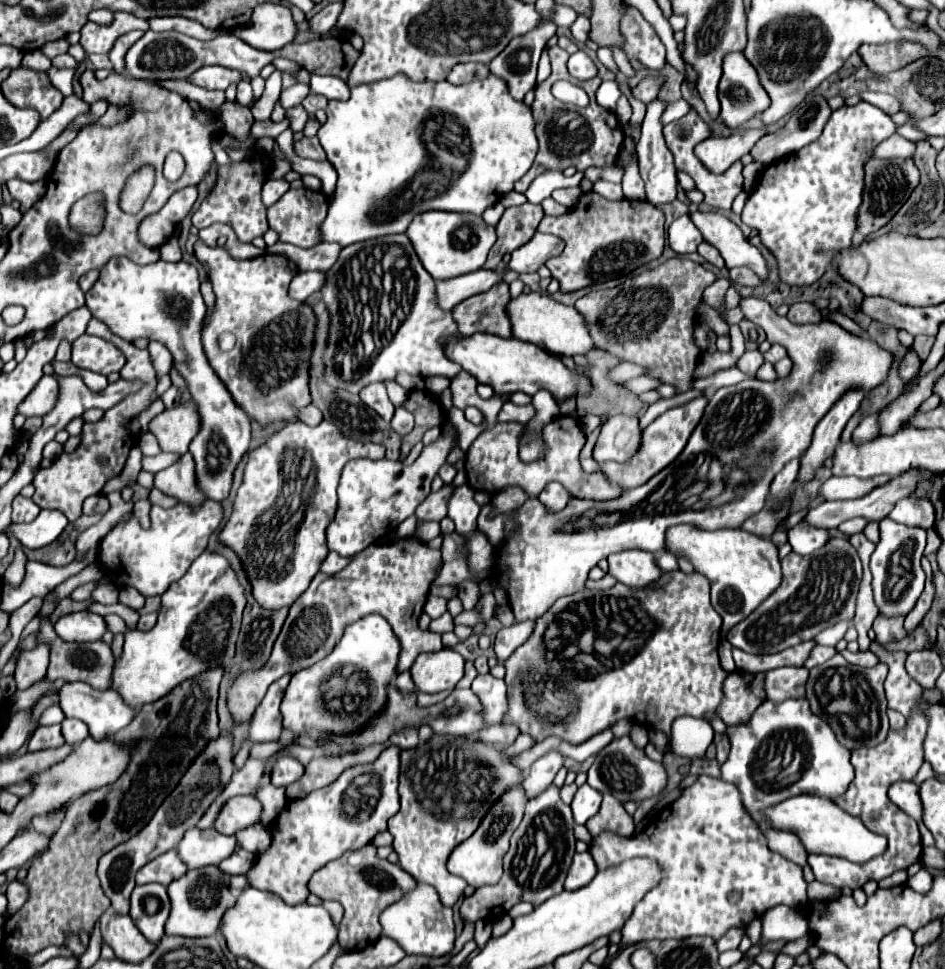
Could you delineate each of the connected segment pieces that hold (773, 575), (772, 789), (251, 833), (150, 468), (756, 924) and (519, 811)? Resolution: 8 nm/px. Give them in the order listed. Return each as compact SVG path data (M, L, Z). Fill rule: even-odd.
M673 526L667 530L667 550L685 554L697 572L711 582L711 604L723 618L723 632L727 634L735 624L745 620L775 588L781 584L781 562L777 546L771 540L753 536L743 530L697 530L691 526Z
M789 698L785 702L767 700L747 724L727 728L727 736L731 750L721 766L721 778L739 788L747 812L767 838L767 846L783 858L805 866L809 854L801 846L801 840L793 832L775 828L767 820L765 810L799 794L813 794L825 800L839 798L853 780L851 752L839 744L831 726L811 712L805 698Z
M257 824L253 828L237 832L235 838L237 838L237 842L241 844L243 850L247 850L247 852L251 852L255 856L259 856L259 852L265 852L269 848L269 844L271 844L271 832L263 824Z
M163 452L163 454L157 454L157 456L153 456L153 458L143 458L143 470L155 474L155 472L171 466L171 464L177 462L177 460L179 460L179 454Z
M755 918L755 920L747 926L747 936L749 936L749 940L751 940L753 946L763 940L763 936L761 936L761 924L763 924L761 918Z
M515 784L511 788L507 788L507 792L503 792L499 796L499 800L495 800L495 804L489 808L487 816L481 820L479 828L473 832L471 838L467 838L465 842L461 842L453 854L449 856L449 872L455 876L461 876L469 886L473 888L481 888L487 884L497 884L499 876L503 874L503 856L507 854L509 848L509 840L513 836L513 832L517 830L517 826L523 820L525 814L525 804L527 804L527 796L523 796L523 786Z

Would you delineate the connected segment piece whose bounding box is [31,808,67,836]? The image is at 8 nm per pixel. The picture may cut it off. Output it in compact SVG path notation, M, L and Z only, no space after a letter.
M61 808L59 812L53 812L51 816L35 816L35 820L31 820L31 826L45 836L53 836L59 830L59 824L63 822L67 808Z

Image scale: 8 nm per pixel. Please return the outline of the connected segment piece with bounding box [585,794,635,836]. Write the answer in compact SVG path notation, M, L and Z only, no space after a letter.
M607 794L603 796L601 810L593 818L589 818L585 826L593 836L603 830L613 830L619 832L621 836L631 836L635 832L635 822L625 812L623 804L615 800L615 796L607 796Z

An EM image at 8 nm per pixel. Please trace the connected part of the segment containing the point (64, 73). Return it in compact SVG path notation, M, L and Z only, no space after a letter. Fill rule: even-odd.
M51 66L49 70L47 70L47 76L49 76L49 80L61 90L61 94L63 96L69 96L69 94L73 94L73 74L75 74L75 70L59 70L59 68L55 68L55 66Z

